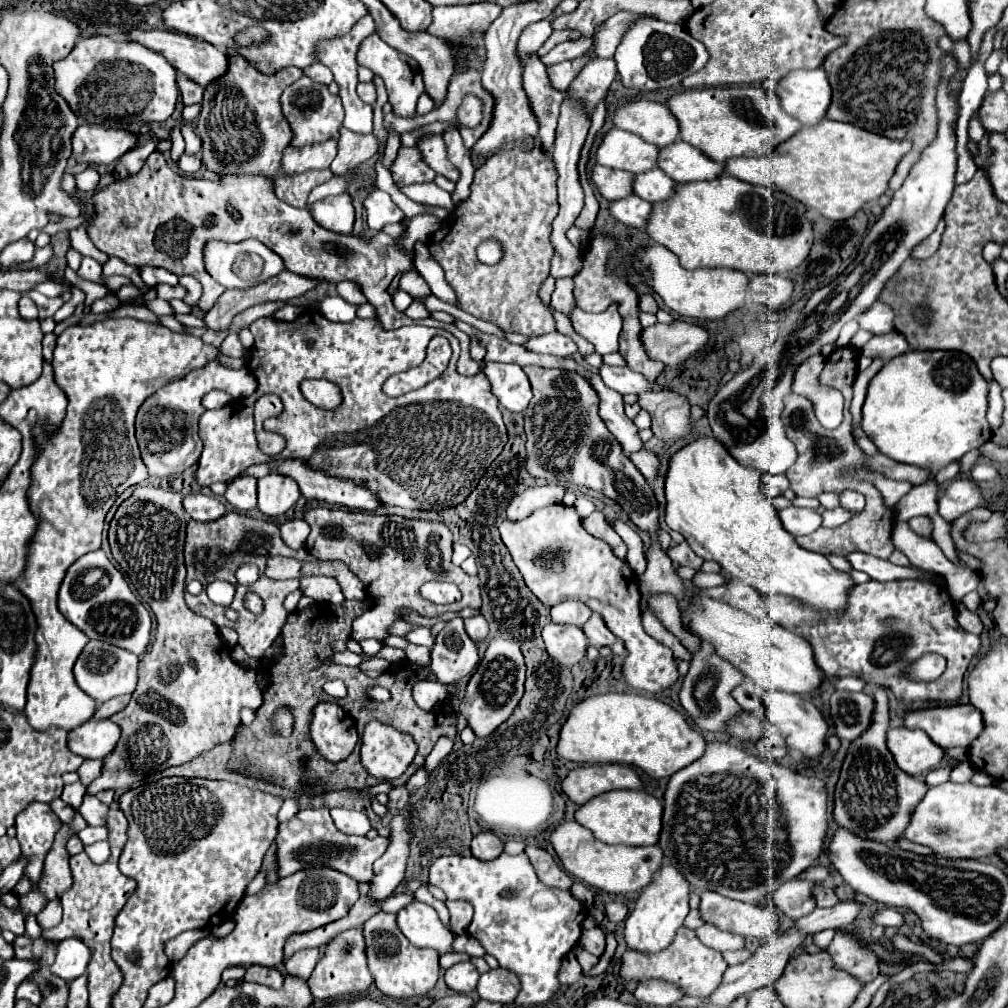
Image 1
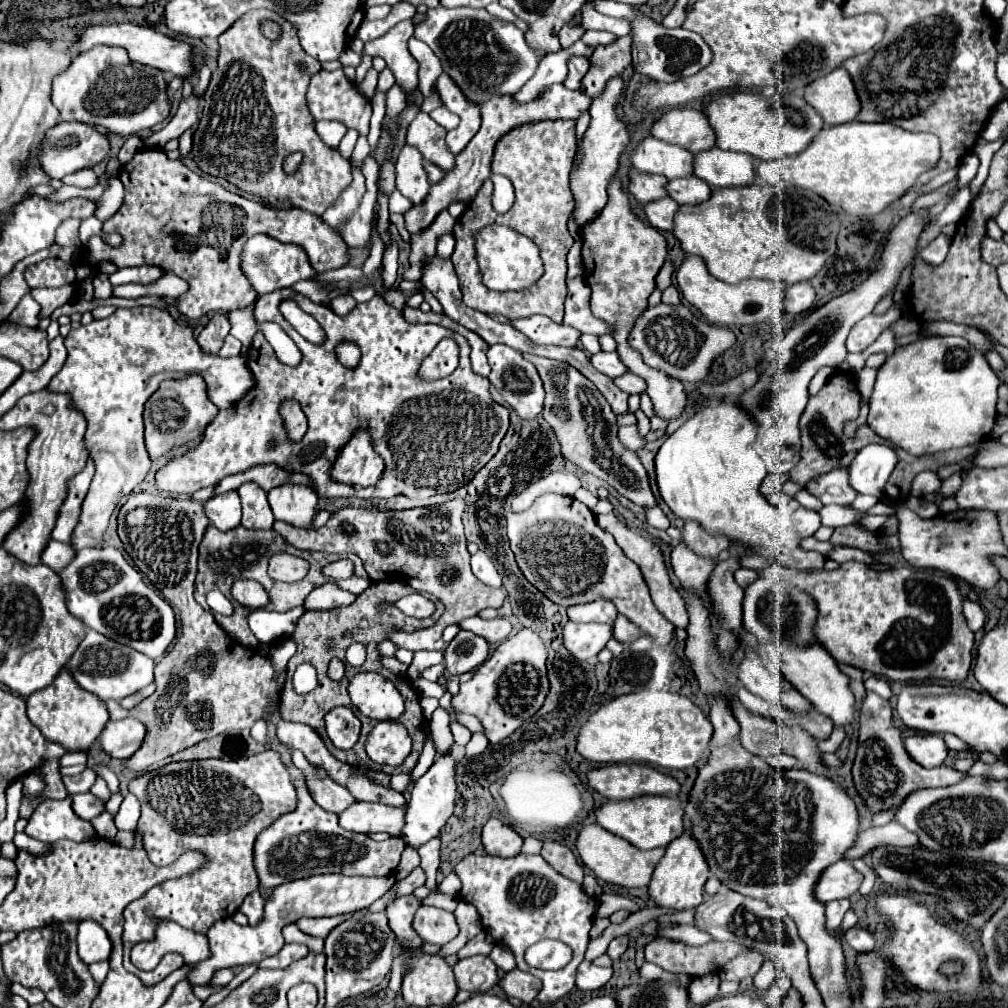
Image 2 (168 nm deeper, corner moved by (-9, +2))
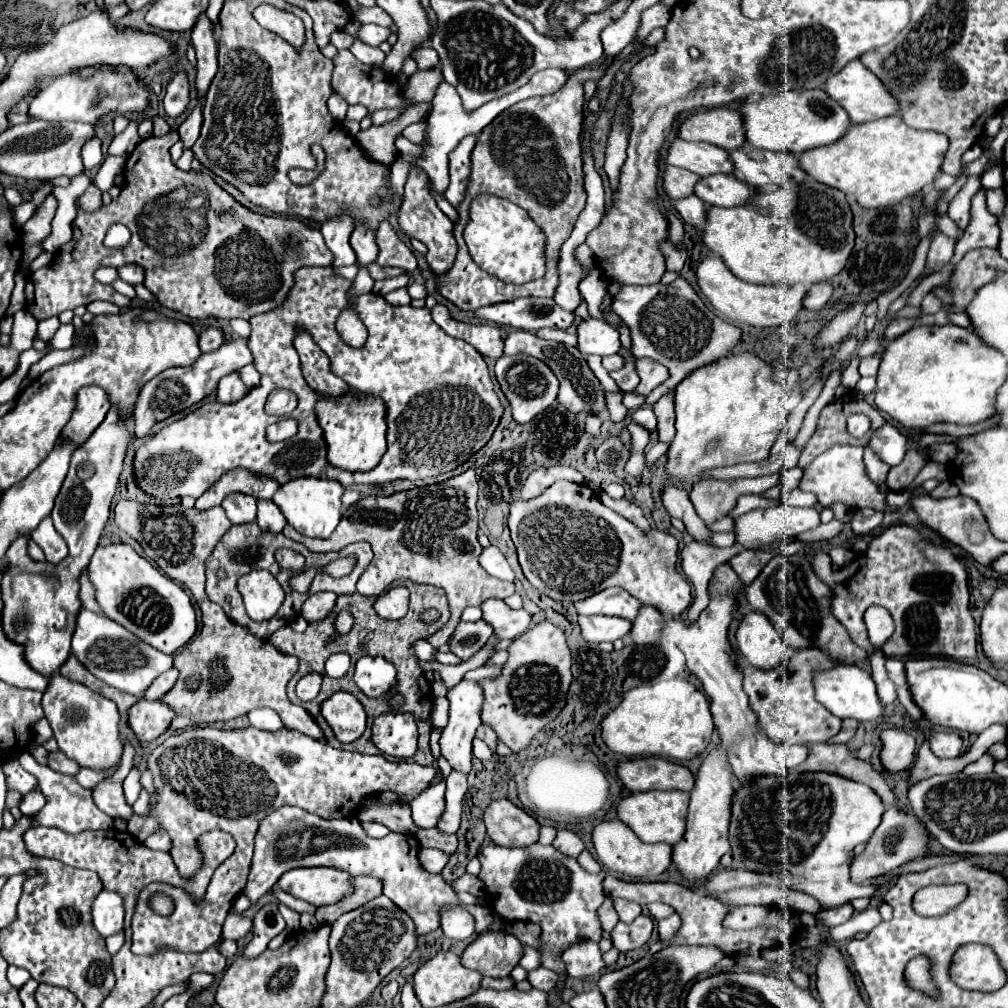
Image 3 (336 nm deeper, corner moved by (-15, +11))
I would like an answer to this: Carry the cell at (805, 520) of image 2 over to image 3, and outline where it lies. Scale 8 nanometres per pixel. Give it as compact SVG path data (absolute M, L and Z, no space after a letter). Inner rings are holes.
M780 503L776 507L768 507L768 509L754 509L744 513L742 517L736 519L736 543L740 543L744 549L758 549L764 545L770 545L774 541L788 541L794 539L796 535L816 529L820 525L820 513L818 509L810 507L790 507L786 503Z

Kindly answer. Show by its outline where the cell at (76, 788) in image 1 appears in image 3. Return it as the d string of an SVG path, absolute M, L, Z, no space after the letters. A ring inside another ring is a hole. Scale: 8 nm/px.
M48 751L48 767L50 769L54 769L54 771L58 771L58 773L66 773L66 775L74 775L74 773L78 773L78 769L80 769L80 765L76 765L76 761L72 761L72 759L68 759L62 751Z

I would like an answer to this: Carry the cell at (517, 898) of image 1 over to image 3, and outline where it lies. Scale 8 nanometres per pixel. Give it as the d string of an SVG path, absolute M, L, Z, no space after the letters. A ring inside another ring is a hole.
M540 843L522 847L522 849L488 845L488 847L480 849L478 857L482 861L480 879L484 881L484 889L486 889L486 895L490 899L488 907L496 915L500 915L504 921L532 921L532 923L538 923L542 927L540 939L544 945L544 951L542 951L542 965L544 967L560 973L560 971L564 971L564 963L562 963L560 955L566 947L570 947L572 943L576 943L580 939L600 941L602 929L600 929L596 909L606 899L604 887L602 887L604 873L588 873L580 867L576 857L566 857L558 849L554 849L552 845L544 847Z

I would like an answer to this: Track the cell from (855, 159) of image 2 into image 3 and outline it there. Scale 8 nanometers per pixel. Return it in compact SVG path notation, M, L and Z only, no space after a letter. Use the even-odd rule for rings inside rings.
M900 115L878 121L852 125L848 133L832 145L810 149L800 155L800 167L820 183L840 189L846 195L856 195L856 201L866 209L882 209L900 203L906 197L934 183L940 173L948 137L936 131L916 131L908 127Z

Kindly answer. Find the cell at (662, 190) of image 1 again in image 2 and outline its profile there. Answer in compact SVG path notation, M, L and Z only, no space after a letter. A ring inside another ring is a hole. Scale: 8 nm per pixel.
M696 176L668 180L664 188L678 204L700 204L710 198L710 186Z

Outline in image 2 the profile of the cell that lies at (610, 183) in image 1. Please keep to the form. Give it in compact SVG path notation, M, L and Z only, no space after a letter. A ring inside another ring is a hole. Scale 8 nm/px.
M632 170L628 172L628 192L642 204L652 202L652 200L660 200L666 196L664 184L668 180L656 174L646 174L640 170Z

